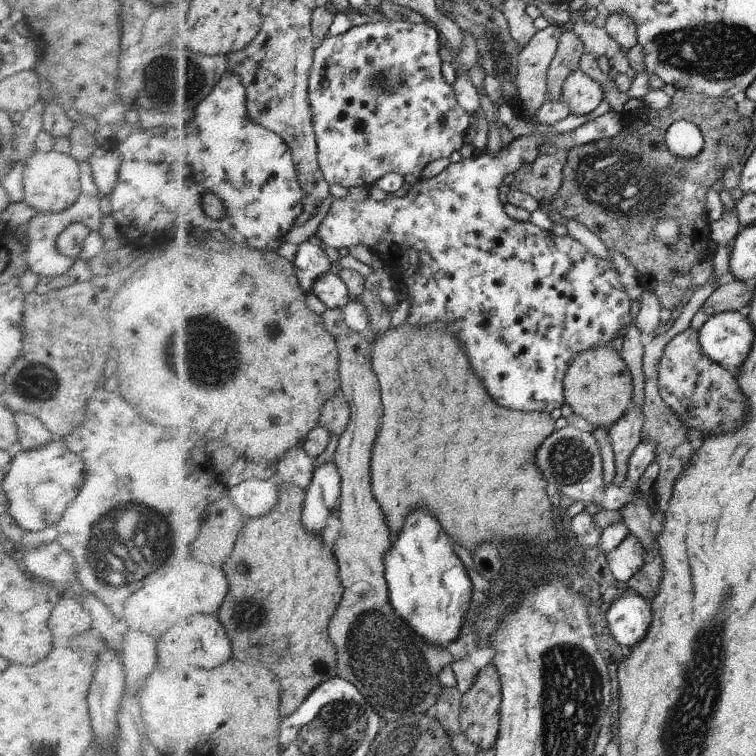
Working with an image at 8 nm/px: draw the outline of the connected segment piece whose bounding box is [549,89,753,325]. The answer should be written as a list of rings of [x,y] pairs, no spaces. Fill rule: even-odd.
[[[677,89],[671,98],[671,103],[664,110],[644,110],[632,116],[625,117],[625,126],[619,135],[611,139],[602,139],[582,146],[571,148],[567,152],[568,160],[560,188],[554,197],[550,198],[549,207],[561,212],[564,218],[574,219],[585,224],[595,232],[608,249],[619,250],[635,266],[639,272],[637,281],[642,292],[653,289],[662,305],[660,325],[666,325],[672,311],[681,303],[686,290],[692,285],[691,269],[695,264],[708,258],[710,223],[706,217],[705,194],[710,187],[719,187],[723,172],[728,168],[740,167],[740,160],[746,152],[746,145],[751,142],[753,132],[750,117],[740,116],[736,111],[736,101],[732,97],[709,97],[707,94],[690,93]],[[676,121],[688,121],[697,124],[703,132],[705,145],[702,152],[693,159],[676,158],[668,152],[665,142],[667,128]],[[676,217],[679,220],[680,240],[674,246],[664,246],[654,236],[654,226],[662,218]]]

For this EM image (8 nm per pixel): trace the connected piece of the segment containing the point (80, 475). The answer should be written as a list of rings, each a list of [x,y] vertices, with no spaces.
[[[63,439],[53,440],[48,446],[42,448],[18,452],[15,458],[11,459],[11,463],[5,471],[3,489],[9,500],[8,512],[16,524],[25,531],[39,531],[56,525],[66,512],[68,505],[78,496],[82,484],[84,484],[84,474],[86,474],[84,461],[66,446]]]

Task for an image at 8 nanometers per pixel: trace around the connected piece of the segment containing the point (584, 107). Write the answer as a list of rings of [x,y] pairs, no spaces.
[[[580,69],[569,74],[561,88],[562,100],[569,106],[569,112],[582,116],[594,112],[602,102],[602,88]]]

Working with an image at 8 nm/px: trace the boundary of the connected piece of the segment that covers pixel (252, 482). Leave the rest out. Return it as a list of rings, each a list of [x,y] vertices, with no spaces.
[[[254,477],[234,486],[230,495],[248,518],[258,519],[278,506],[279,488],[276,479],[267,481]]]

